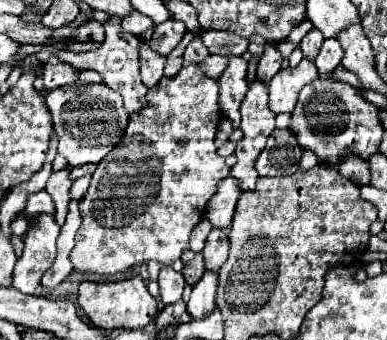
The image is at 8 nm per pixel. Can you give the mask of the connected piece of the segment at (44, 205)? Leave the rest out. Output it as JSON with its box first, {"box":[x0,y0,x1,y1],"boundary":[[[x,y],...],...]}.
{"box":[26,191,56,217],"boundary":[[[40,191],[40,193],[34,193],[28,197],[28,205],[26,205],[26,217],[36,217],[40,213],[50,213],[54,215],[56,213],[56,207],[54,207],[54,201],[52,197],[46,193],[46,191]]]}

